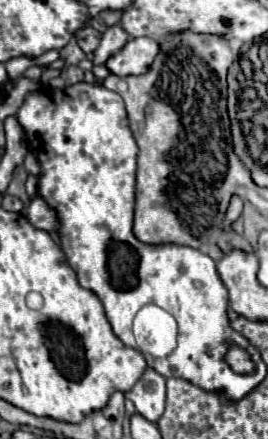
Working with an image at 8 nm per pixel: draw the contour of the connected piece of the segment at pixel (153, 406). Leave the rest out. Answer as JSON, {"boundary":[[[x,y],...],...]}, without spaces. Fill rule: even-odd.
{"boundary":[[[147,367],[143,377],[129,393],[125,393],[125,397],[135,403],[139,415],[143,415],[151,423],[157,423],[165,409],[165,379],[157,371]]]}

